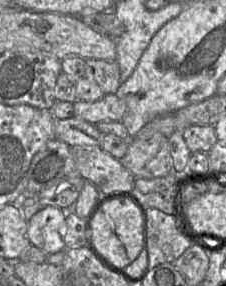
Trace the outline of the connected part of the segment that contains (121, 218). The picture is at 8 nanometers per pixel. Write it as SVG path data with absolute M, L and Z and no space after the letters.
M116 196L104 201L91 220L93 246L112 264L127 267L143 249L144 218L139 205L128 196Z

